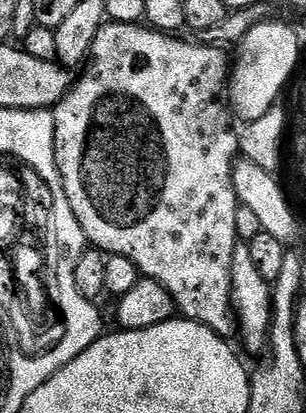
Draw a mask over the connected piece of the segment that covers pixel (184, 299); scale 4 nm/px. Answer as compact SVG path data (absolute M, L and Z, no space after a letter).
M109 21L101 26L95 35L93 46L84 66L85 74L76 78L75 84L65 98L52 110L53 142L57 156L57 170L63 183L63 191L71 203L79 227L83 227L86 242L108 255L123 255L137 268L142 278L163 286L177 304L177 313L184 320L194 321L226 339L238 332L237 318L233 315L231 299L231 263L233 252L239 244L235 231L235 211L239 207L233 186L233 167L238 160L238 130L233 130L230 110L227 108L227 86L231 76L230 58L225 58L226 50L216 45L202 45L196 40L180 41L177 35L158 33L156 29L138 23L128 25Z

